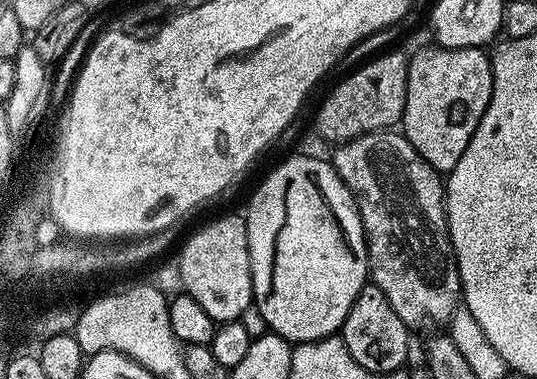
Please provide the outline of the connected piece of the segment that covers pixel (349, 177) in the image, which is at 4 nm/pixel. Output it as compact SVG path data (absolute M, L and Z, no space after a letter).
M381 129L379 131L367 131L357 139L349 139L347 143L341 143L335 148L336 152L330 155L330 162L333 169L342 177L342 181L350 189L350 193L356 196L356 207L360 211L360 224L364 226L364 243L368 247L368 269L371 282L375 283L382 293L386 293L386 301L394 305L394 313L402 317L402 321L410 329L416 327L432 327L428 329L440 329L451 320L452 314L458 310L458 304L462 299L460 289L460 274L456 264L456 254L450 241L448 232L448 212L444 206L444 196L446 194L446 183L442 178L441 172L435 171L423 157L410 145L410 141L404 138L403 134L396 129Z

